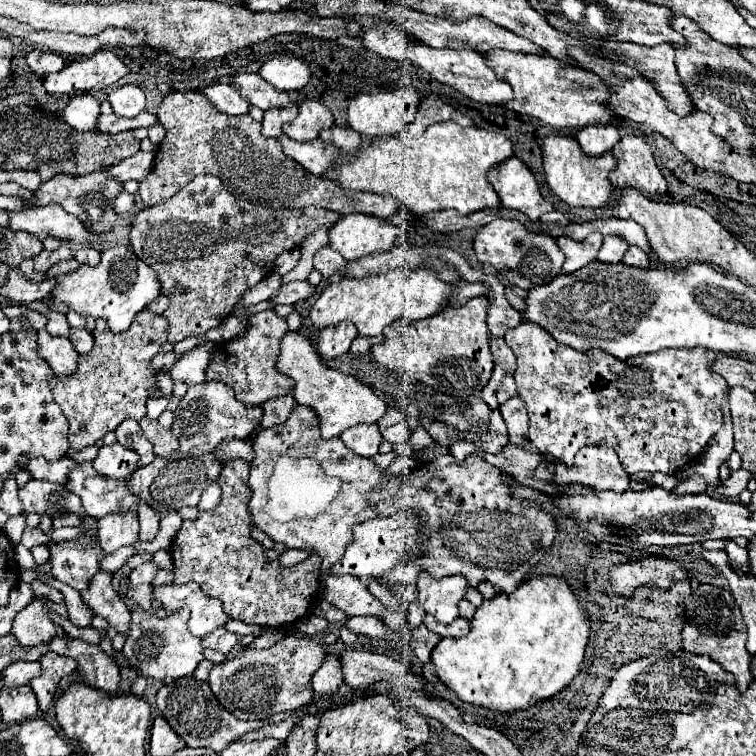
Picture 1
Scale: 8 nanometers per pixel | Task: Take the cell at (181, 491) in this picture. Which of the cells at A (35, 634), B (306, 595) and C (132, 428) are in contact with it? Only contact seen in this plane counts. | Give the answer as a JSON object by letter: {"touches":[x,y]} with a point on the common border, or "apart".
{"A":"apart","B":{"touches":[220,471]},"C":{"touches":[148,463]}}

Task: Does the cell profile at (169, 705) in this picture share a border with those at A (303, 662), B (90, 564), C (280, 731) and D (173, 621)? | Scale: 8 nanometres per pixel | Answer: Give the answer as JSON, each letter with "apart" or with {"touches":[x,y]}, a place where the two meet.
{"A":{"touches":[229,710]},"B":"apart","C":{"touches":[252,730]},"D":{"touches":[178,678]}}

